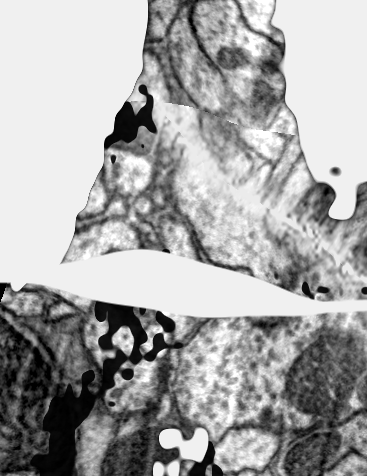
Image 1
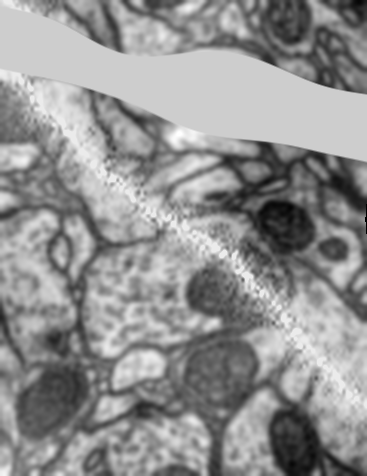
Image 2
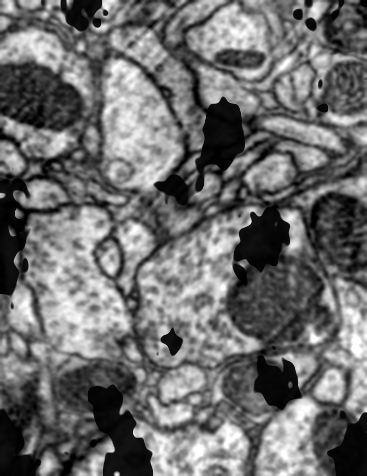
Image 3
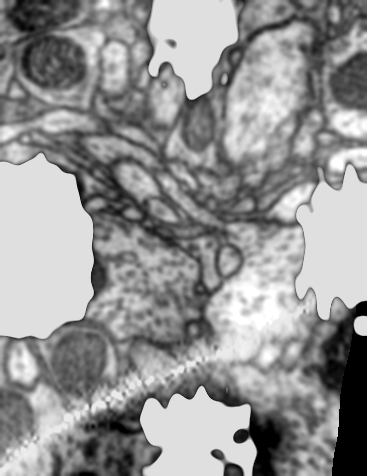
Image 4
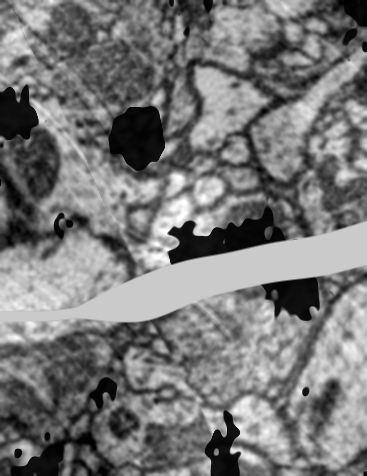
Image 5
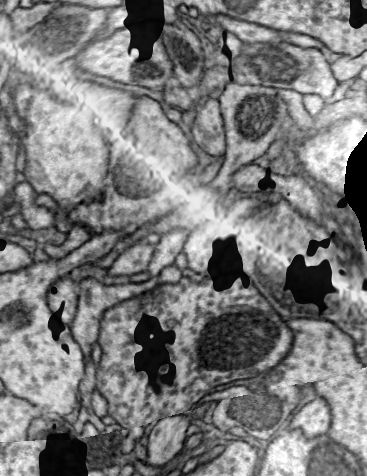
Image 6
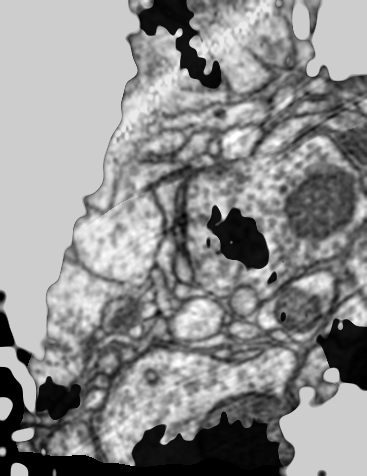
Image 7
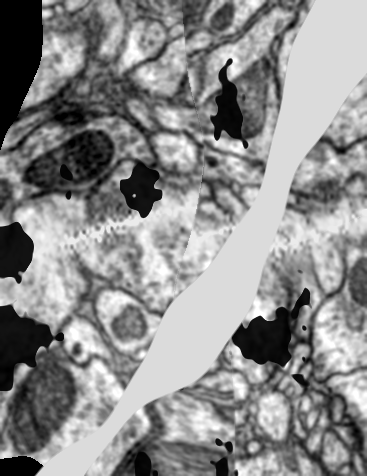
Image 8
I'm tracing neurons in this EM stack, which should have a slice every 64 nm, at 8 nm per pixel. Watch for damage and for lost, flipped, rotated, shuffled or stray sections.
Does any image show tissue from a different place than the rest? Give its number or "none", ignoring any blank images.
5

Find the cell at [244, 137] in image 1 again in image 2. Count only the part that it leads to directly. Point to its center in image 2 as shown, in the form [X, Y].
[180, 137]

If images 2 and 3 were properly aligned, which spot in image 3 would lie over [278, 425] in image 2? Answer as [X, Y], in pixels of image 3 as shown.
[322, 419]

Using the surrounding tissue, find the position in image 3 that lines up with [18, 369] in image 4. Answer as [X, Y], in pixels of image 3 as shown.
[329, 395]

